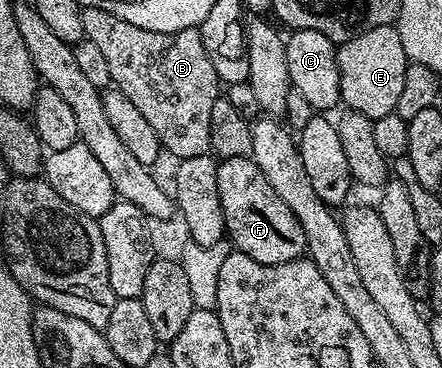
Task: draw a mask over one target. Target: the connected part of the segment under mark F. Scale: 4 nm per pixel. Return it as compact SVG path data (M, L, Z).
M250 157L221 160L216 173L216 189L220 189L220 209L224 209L226 235L237 250L264 265L280 265L306 255L304 229L300 229L300 221L296 221L292 209L276 197L276 189L268 185L268 177L260 173Z

